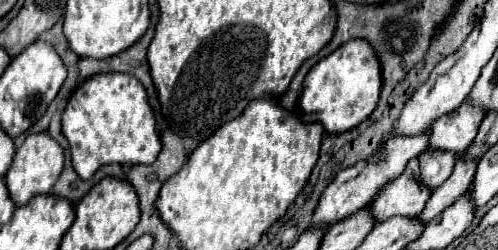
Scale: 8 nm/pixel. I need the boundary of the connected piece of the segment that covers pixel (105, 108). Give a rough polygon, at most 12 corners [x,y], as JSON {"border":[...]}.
{"border":[[90,76],[62,112],[72,166],[152,164],[162,148],[146,90]]}

